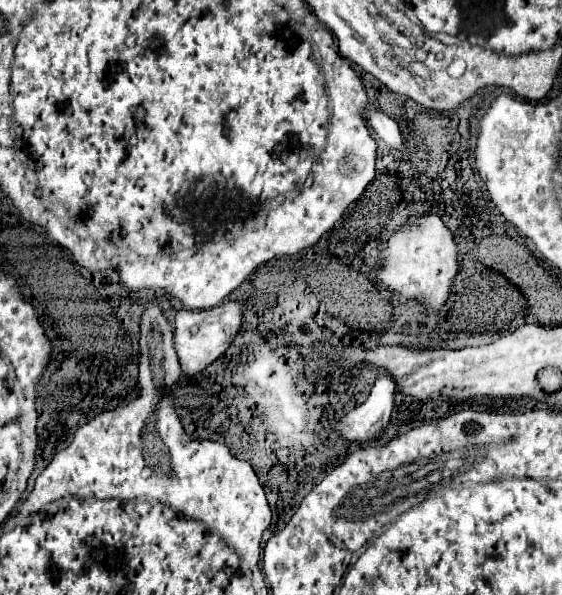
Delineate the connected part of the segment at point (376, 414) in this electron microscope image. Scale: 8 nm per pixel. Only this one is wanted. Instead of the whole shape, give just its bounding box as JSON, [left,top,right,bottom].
[335,374,395,444]

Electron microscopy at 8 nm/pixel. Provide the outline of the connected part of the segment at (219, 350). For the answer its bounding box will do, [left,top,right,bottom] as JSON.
[175,300,241,378]

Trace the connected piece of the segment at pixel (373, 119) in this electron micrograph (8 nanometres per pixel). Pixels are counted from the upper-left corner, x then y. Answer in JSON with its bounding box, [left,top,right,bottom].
[365,110,405,152]

